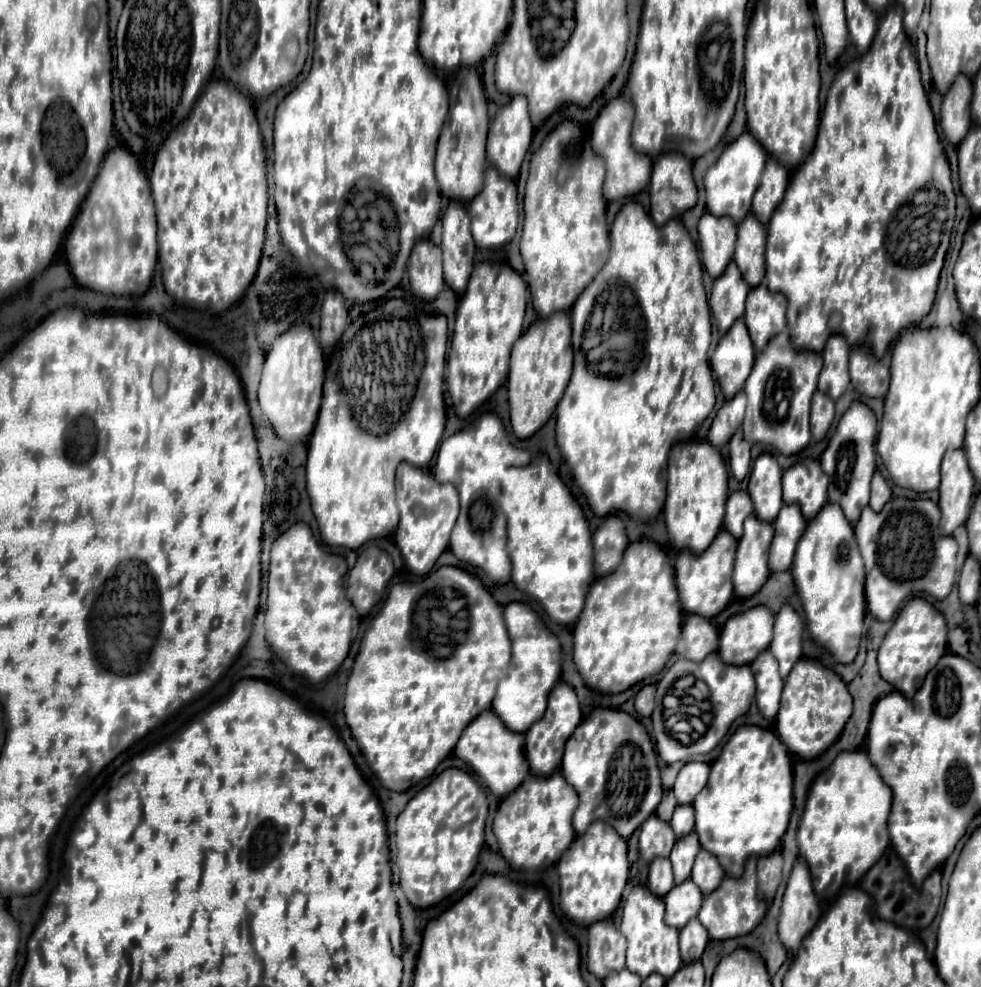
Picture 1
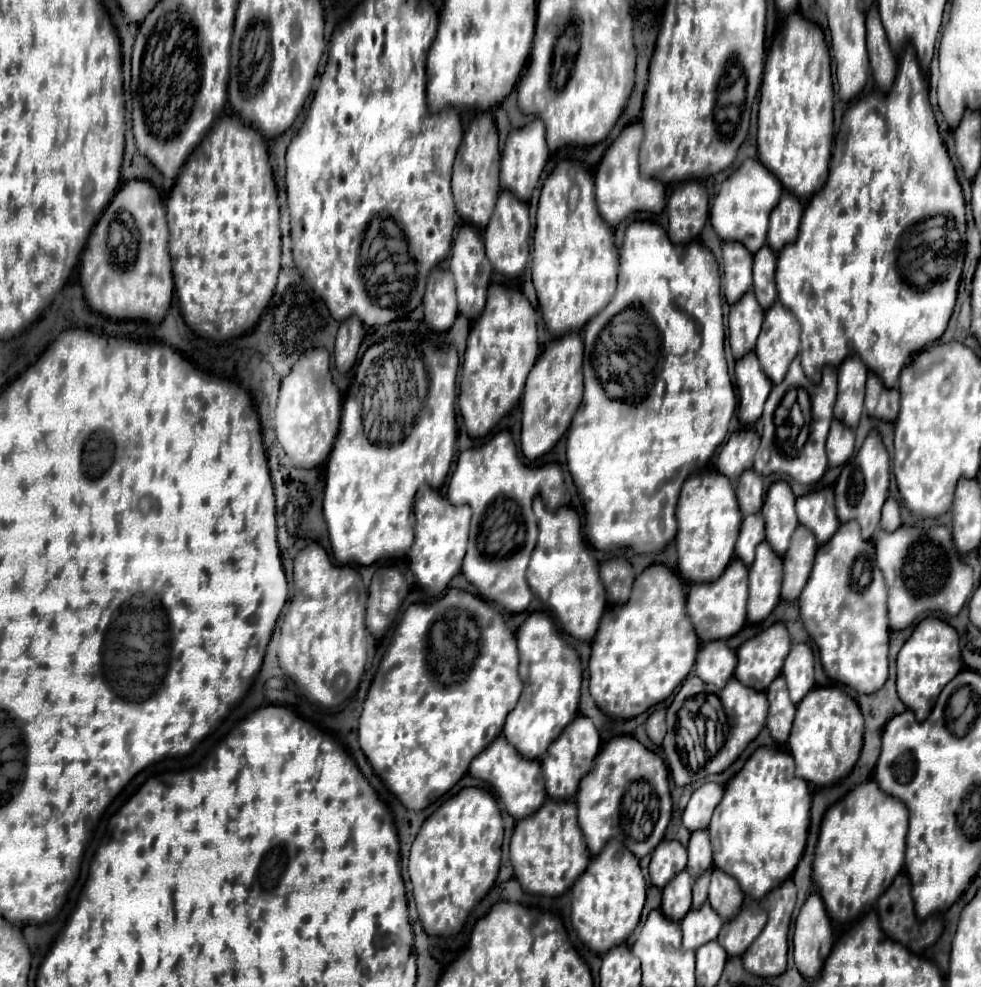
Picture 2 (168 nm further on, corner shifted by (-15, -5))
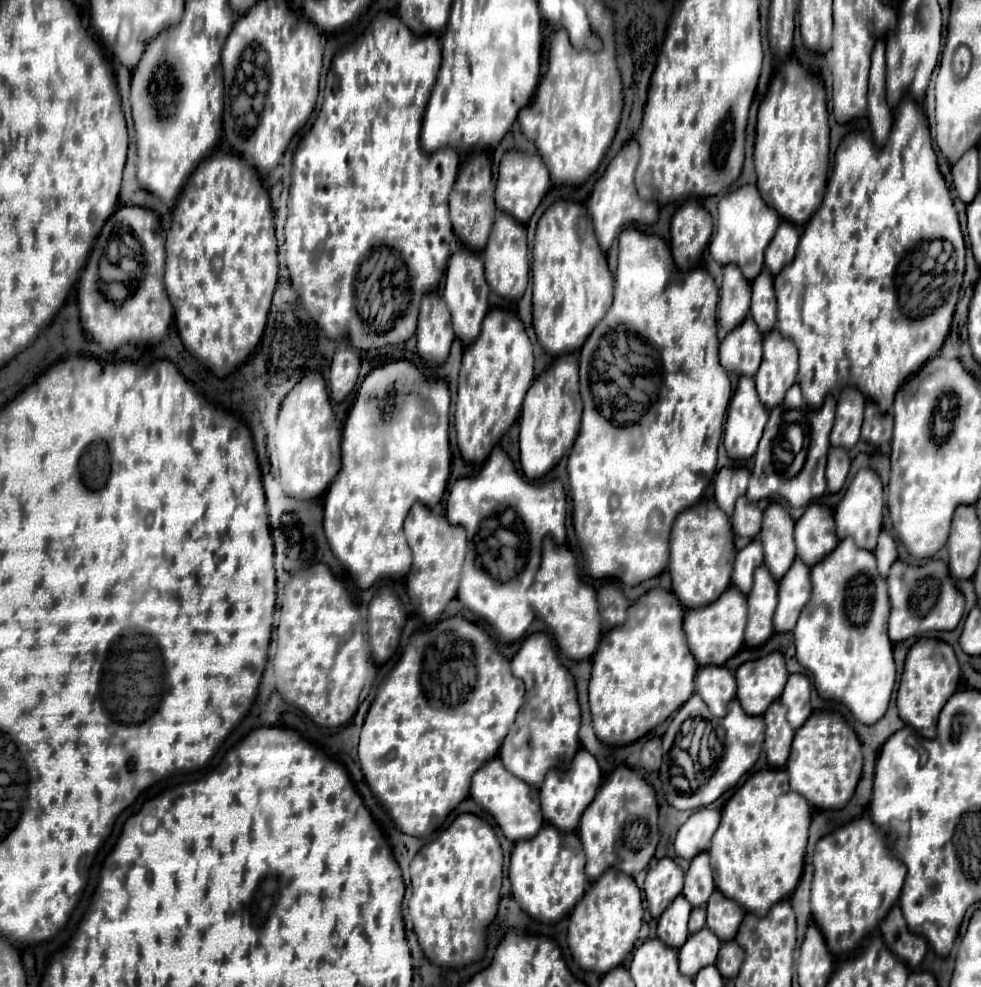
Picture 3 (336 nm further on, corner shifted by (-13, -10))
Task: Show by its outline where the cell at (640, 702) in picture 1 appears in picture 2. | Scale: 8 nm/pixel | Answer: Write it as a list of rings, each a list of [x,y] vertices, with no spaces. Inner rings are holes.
[[[659,708],[653,714],[649,714],[649,718],[645,722],[645,728],[647,728],[647,734],[653,740],[653,744],[661,744],[665,732],[667,732],[667,726],[665,726],[665,710]]]

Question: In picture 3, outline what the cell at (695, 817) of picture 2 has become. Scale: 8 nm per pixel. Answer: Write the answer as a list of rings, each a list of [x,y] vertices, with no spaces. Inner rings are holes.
[[[707,807],[707,809],[695,811],[675,837],[675,843],[673,843],[675,853],[681,859],[691,861],[701,851],[709,851],[709,843],[711,843],[711,837],[715,833],[717,825],[719,825],[719,811],[717,809]]]

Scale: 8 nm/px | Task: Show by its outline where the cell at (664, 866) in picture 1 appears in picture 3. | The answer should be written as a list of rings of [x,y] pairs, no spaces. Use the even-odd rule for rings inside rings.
[[[679,895],[669,905],[669,909],[661,915],[657,923],[657,937],[663,943],[669,943],[669,947],[681,949],[685,945],[685,939],[689,937],[689,931],[687,931],[689,913],[691,913],[689,901],[683,895]]]

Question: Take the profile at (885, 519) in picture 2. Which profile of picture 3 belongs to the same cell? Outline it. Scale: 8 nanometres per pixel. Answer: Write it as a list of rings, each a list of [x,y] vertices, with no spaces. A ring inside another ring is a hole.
[[[881,531],[879,543],[877,543],[873,553],[877,557],[877,567],[881,571],[881,577],[885,579],[889,575],[889,567],[897,561],[897,547],[895,547],[893,537],[887,531]]]

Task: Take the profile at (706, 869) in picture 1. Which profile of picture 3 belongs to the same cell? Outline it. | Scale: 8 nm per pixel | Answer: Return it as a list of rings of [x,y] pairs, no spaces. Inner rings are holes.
[[[715,891],[707,903],[707,927],[721,939],[731,941],[743,921],[743,909]]]

